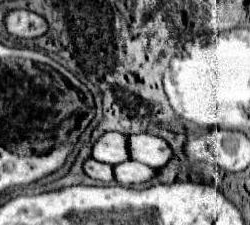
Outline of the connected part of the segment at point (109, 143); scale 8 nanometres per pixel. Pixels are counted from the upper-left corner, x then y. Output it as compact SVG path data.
M104 133L94 143L90 155L108 165L118 165L122 161L128 161L130 157L126 149L126 137L122 133Z

